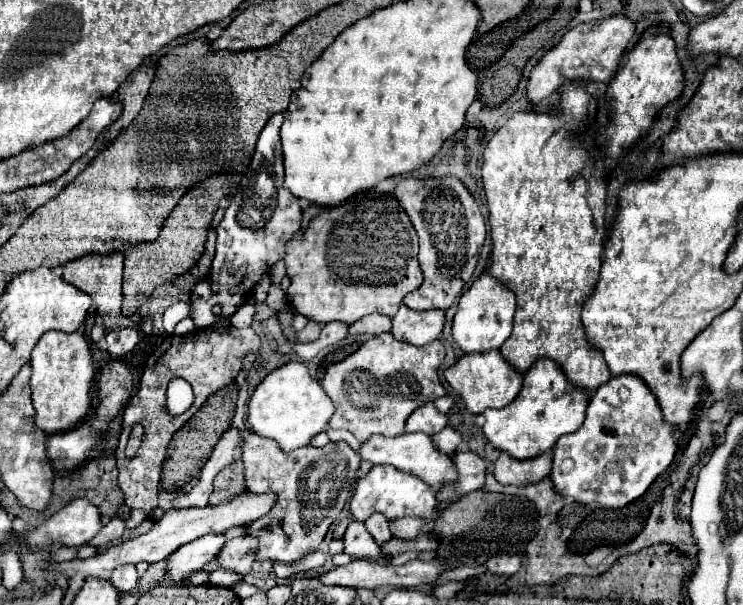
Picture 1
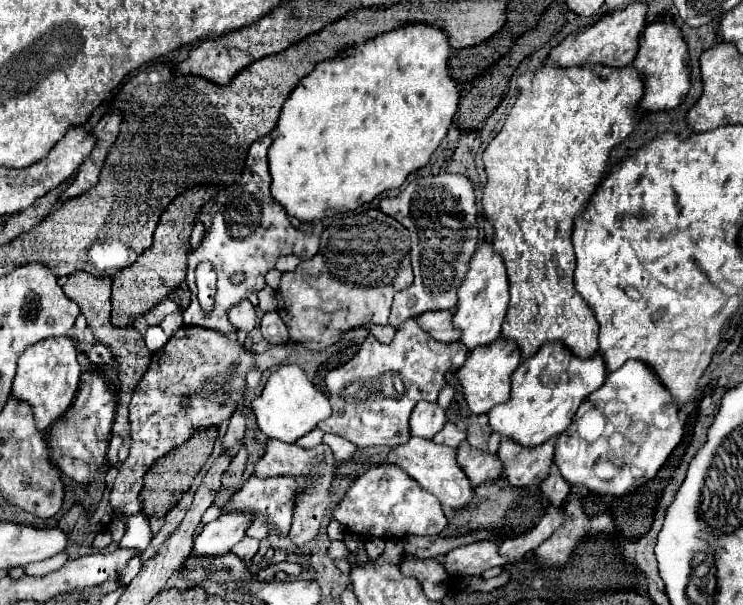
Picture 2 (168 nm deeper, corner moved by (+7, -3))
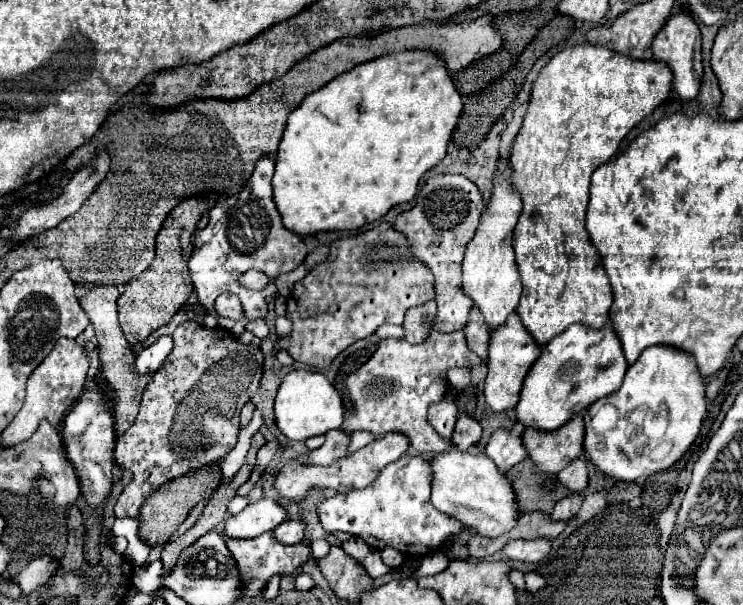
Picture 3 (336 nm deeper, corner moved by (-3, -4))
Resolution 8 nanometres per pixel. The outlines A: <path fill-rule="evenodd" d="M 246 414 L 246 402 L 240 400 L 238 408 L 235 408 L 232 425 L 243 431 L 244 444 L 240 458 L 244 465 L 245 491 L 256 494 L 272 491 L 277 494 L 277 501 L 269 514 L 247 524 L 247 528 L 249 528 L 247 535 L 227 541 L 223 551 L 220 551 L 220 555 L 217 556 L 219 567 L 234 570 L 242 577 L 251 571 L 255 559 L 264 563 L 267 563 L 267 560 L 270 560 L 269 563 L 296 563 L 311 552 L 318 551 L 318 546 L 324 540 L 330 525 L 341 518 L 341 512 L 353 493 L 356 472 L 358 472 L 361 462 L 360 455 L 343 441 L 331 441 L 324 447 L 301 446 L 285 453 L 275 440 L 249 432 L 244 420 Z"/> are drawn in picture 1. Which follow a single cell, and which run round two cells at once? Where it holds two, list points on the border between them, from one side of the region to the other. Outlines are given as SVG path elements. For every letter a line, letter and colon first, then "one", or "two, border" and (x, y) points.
A: two, border (247, 536), (256, 539), (257, 550), (255, 558)

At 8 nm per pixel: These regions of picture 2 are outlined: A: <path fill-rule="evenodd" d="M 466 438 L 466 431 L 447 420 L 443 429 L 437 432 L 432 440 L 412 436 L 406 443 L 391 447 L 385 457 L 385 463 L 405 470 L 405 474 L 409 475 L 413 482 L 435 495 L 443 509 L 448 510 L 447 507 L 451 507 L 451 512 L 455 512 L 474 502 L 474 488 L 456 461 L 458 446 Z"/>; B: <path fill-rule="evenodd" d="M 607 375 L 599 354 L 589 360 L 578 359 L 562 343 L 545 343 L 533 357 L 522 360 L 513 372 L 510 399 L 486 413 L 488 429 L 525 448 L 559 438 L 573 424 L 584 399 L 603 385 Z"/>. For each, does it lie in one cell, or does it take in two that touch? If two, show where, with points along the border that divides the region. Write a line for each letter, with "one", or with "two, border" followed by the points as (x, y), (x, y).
A: two, border (432, 441), (445, 445), (457, 448)
B: one

